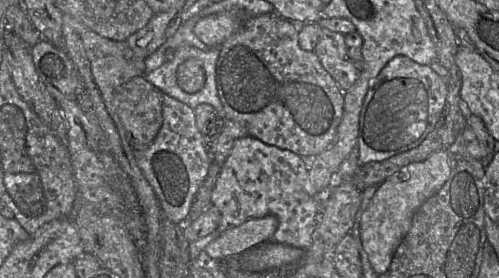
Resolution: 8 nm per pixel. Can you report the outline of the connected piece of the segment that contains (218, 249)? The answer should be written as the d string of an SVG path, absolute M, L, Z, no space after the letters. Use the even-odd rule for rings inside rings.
M274 215L248 219L222 232L204 251L211 259L218 261L236 259L246 250L271 242L278 225L278 219Z

